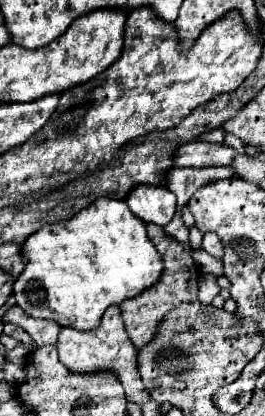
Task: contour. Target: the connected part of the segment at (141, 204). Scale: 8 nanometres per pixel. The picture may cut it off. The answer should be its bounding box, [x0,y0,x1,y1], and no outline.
[126,187,176,227]

